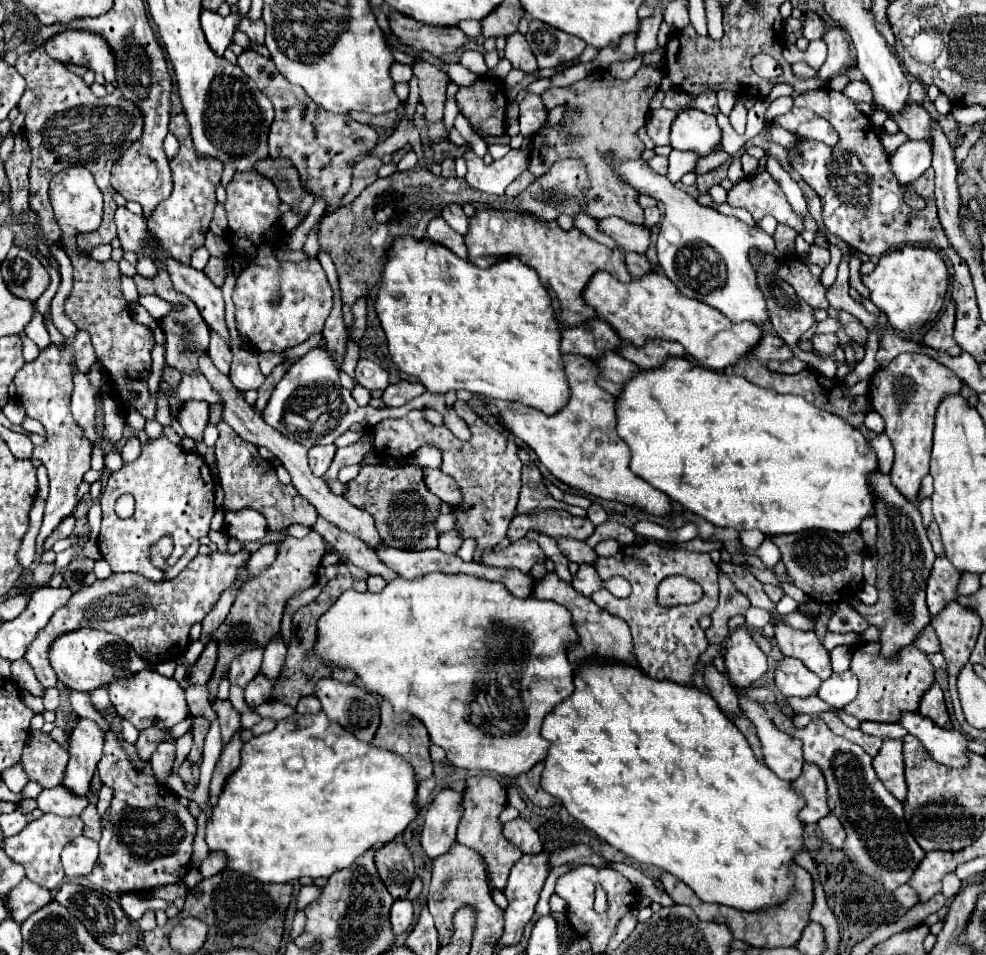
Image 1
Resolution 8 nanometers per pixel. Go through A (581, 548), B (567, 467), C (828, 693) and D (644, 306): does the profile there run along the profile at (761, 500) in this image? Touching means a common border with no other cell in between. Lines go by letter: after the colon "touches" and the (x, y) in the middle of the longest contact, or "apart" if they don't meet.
A: apart
B: touches (627, 443)
C: apart
D: touches (704, 366)

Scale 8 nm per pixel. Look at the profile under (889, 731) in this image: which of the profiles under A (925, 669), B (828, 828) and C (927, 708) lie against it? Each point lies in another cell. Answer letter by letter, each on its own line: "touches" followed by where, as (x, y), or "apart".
A: touches (879, 722)
B: apart
C: apart

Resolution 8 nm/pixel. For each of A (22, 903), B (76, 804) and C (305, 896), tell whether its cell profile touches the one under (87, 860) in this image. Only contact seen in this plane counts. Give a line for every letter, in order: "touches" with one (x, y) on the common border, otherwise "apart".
A: apart
B: apart
C: apart

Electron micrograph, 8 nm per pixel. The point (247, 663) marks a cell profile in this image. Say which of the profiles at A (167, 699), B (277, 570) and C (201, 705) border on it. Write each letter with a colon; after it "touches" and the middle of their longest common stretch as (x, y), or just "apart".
A: apart
B: touches (241, 654)
C: apart

